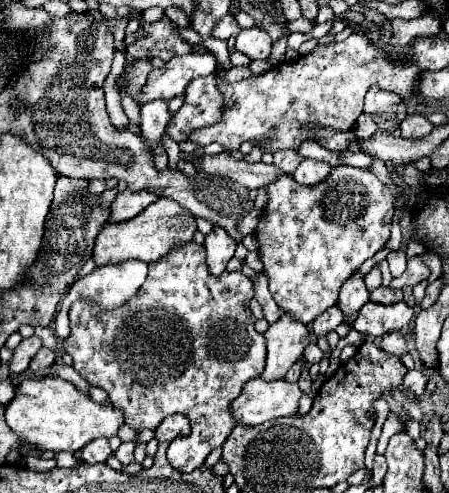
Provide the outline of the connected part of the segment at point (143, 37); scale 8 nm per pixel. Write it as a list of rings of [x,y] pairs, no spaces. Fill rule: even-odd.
[[[168,17],[156,23],[142,23],[136,33],[140,33],[140,39],[126,45],[126,53],[134,59],[160,57],[162,61],[170,61],[172,57],[193,52],[192,45],[178,35],[176,23]]]

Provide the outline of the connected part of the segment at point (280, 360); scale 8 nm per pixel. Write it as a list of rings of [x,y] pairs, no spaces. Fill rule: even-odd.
[[[284,315],[280,321],[268,327],[264,339],[268,357],[260,379],[278,381],[284,379],[286,371],[302,357],[304,347],[310,343],[310,333],[306,325],[296,323],[290,315]]]

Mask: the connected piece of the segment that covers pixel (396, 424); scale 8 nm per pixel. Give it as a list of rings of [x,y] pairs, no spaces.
[[[389,412],[383,424],[382,432],[377,444],[377,453],[383,455],[386,451],[390,437],[401,431],[403,431],[403,425],[400,423],[400,420],[394,413]]]

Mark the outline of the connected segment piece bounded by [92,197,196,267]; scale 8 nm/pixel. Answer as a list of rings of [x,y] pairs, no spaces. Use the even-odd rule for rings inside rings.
[[[160,197],[156,203],[148,205],[134,219],[128,219],[124,223],[104,223],[104,227],[96,237],[92,259],[98,267],[120,263],[126,259],[142,259],[150,263],[164,257],[174,245],[192,241],[194,231],[196,231],[194,215],[190,215],[190,211],[184,211],[184,207],[180,207],[174,199]]]

